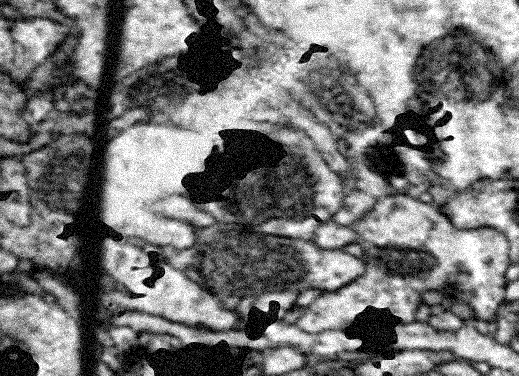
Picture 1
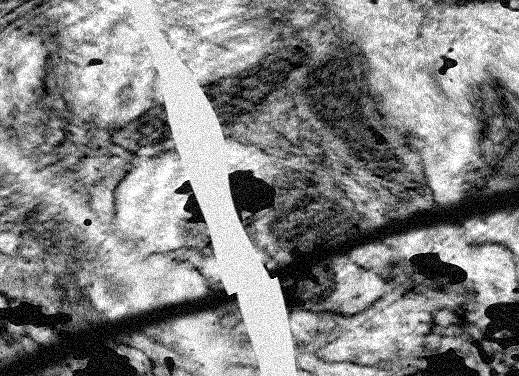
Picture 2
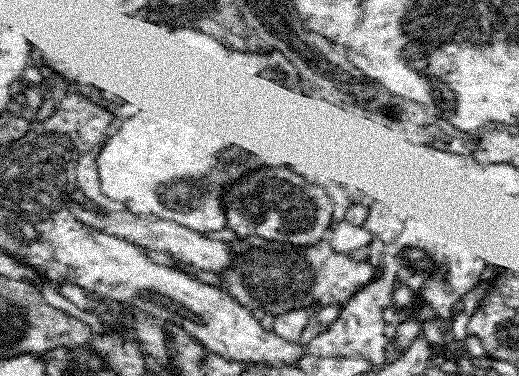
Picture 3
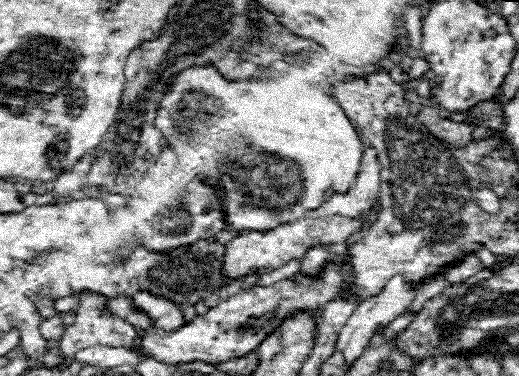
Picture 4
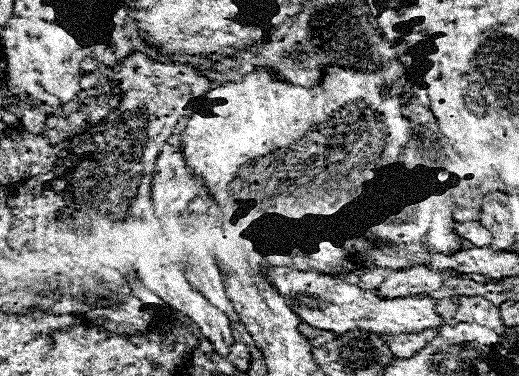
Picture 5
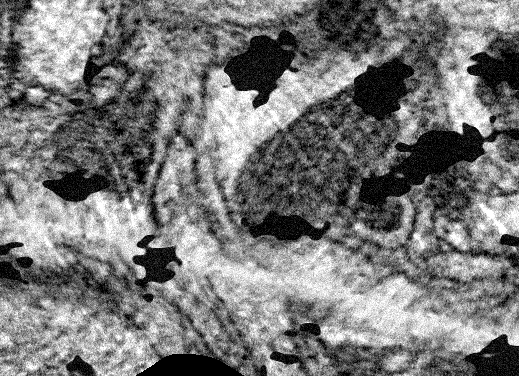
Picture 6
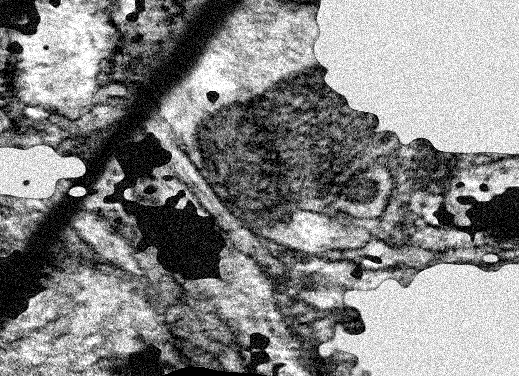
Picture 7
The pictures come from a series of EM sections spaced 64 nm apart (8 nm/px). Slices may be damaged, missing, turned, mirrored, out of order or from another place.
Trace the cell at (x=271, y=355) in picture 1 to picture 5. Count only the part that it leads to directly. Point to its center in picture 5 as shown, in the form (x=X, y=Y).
(x=404, y=345)

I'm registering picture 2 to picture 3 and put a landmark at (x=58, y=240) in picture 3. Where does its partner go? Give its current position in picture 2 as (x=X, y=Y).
(x=96, y=304)

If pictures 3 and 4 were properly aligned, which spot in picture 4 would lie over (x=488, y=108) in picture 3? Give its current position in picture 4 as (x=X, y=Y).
(x=20, y=160)

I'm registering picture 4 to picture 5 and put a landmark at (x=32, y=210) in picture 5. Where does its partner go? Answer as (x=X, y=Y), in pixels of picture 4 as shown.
(x=497, y=216)

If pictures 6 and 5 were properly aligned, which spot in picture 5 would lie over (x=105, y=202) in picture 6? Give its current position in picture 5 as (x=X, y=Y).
(x=108, y=226)

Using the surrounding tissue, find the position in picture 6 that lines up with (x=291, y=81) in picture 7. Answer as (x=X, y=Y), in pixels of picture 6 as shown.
(x=319, y=105)

